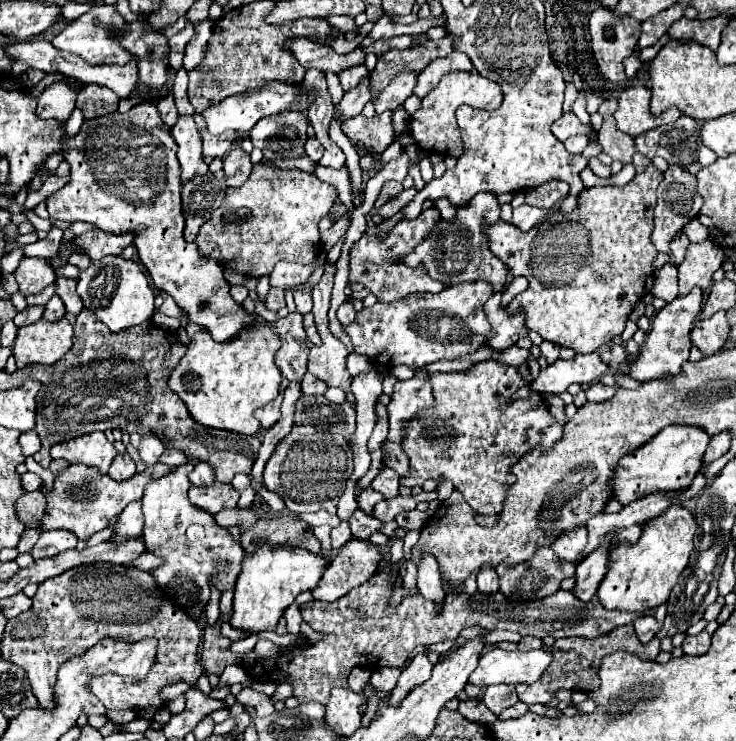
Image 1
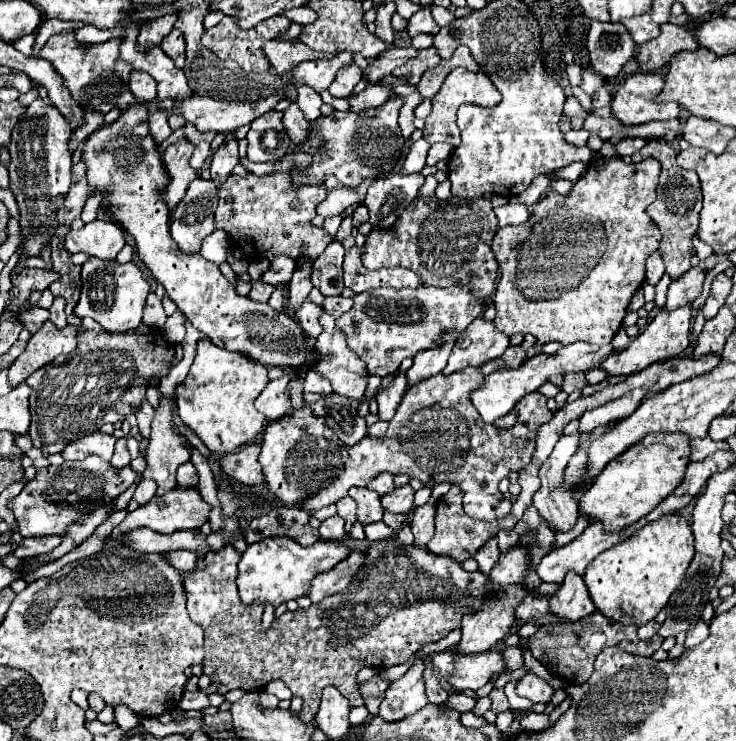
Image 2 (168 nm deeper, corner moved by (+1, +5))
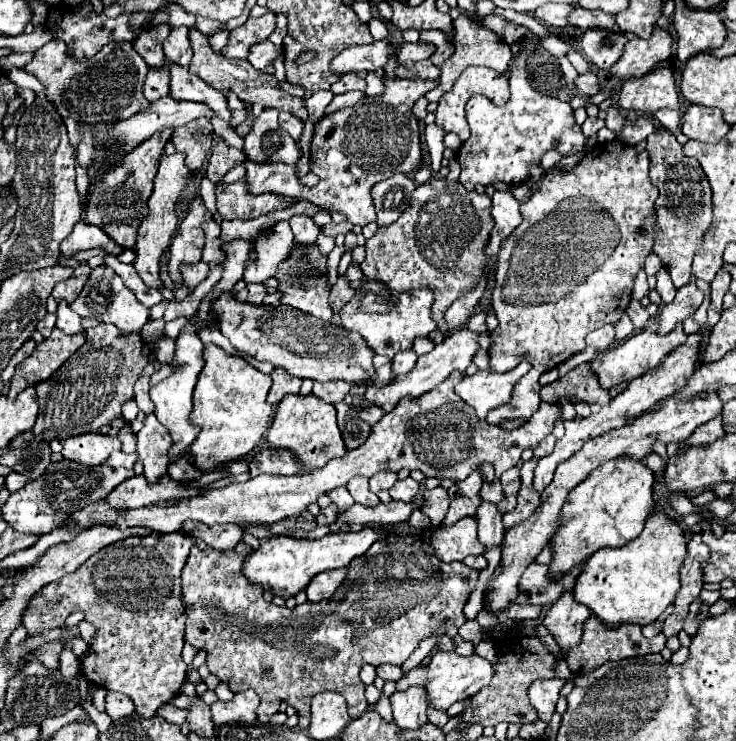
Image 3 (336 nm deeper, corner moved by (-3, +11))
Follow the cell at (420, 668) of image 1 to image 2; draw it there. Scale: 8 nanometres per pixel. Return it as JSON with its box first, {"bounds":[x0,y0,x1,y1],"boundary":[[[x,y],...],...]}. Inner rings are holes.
{"bounds":[379,658,429,722],"boundary":[[[413,658],[409,670],[395,682],[389,684],[385,698],[379,708],[379,716],[387,722],[401,720],[421,710],[429,700],[425,696],[425,662]]]}

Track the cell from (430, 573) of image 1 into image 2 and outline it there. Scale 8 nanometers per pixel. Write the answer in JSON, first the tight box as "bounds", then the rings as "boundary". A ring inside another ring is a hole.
{"bounds":[411,498,437,548],"boundary":[[[431,498],[427,504],[419,506],[411,514],[411,530],[415,534],[415,544],[425,548],[427,542],[433,538],[433,514],[435,514],[437,500]]]}

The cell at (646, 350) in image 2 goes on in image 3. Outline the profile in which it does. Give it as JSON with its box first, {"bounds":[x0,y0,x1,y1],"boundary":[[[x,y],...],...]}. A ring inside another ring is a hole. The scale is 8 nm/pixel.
{"bounds":[591,324,687,390],"boundary":[[[677,324],[677,328],[673,330],[673,334],[669,336],[661,336],[661,334],[655,334],[653,328],[645,328],[643,332],[623,340],[619,346],[607,350],[605,354],[597,354],[593,360],[591,360],[591,372],[597,376],[599,384],[603,390],[609,390],[621,382],[631,382],[633,378],[639,378],[643,376],[645,372],[653,370],[653,368],[659,368],[661,362],[665,360],[665,356],[669,356],[669,352],[673,352],[675,348],[679,348],[683,342],[687,340],[687,334],[683,332],[683,326]]]}

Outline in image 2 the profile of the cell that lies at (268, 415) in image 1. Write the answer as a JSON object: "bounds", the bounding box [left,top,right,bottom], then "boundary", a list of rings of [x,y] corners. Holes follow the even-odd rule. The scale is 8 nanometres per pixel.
{"bounds":[255,376,291,422],"boundary":[[[281,376],[279,380],[269,382],[269,386],[261,392],[261,396],[255,400],[255,408],[265,414],[265,418],[269,422],[275,422],[277,418],[281,418],[283,414],[287,414],[287,410],[291,408],[289,398],[285,398],[285,388],[287,388],[289,376]]]}

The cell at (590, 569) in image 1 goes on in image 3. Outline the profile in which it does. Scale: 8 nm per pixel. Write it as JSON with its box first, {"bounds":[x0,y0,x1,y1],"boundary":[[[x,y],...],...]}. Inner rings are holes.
{"bounds":[541,592,591,658],"boundary":[[[571,592],[563,594],[555,604],[549,606],[547,616],[541,624],[549,630],[549,634],[559,644],[563,658],[569,648],[573,648],[581,642],[583,624],[589,616],[591,616],[589,608],[585,608],[583,604],[577,604],[573,600]]]}

